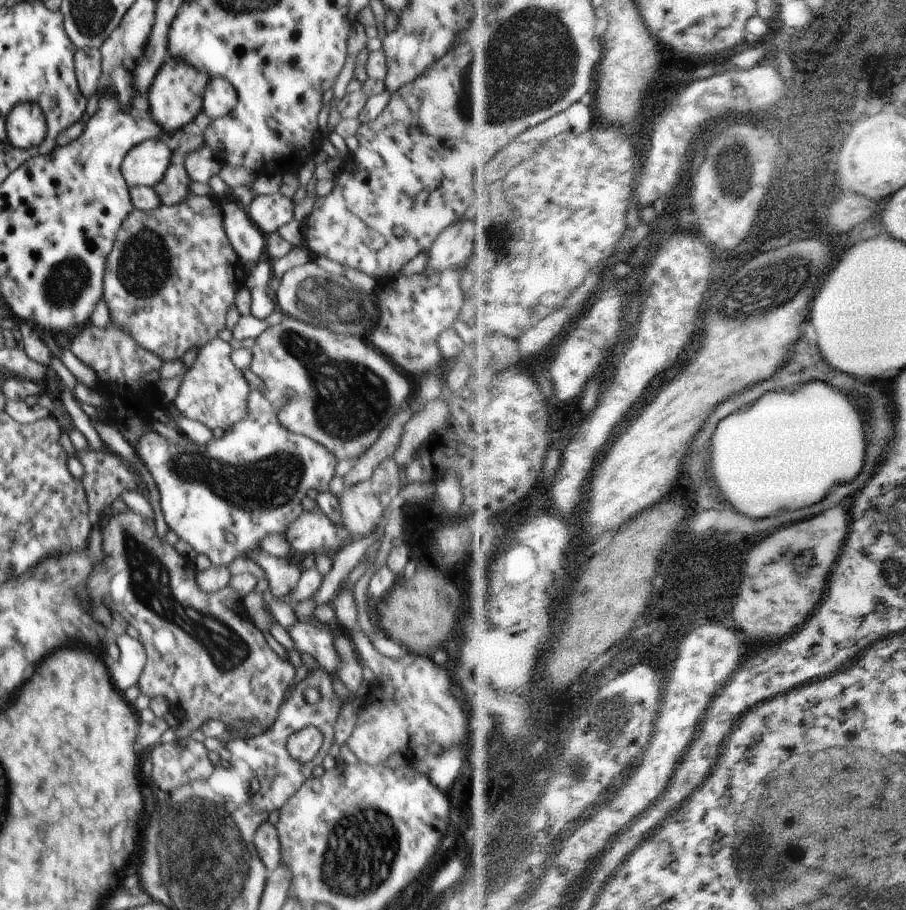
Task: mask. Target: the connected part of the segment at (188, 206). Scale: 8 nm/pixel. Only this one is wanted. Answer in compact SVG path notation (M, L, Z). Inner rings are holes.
M190 191L180 204L160 205L149 211L133 209L126 216L106 260L103 299L114 324L128 332L138 346L153 352L165 363L182 360L188 350L204 348L208 342L218 339L246 276L245 265L226 236L221 204L208 195L195 196Z

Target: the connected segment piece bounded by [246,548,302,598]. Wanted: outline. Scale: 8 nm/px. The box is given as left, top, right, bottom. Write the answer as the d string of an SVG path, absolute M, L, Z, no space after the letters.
M258 548L250 550L246 554L246 558L256 562L264 570L264 574L269 577L269 589L277 598L286 596L288 592L292 592L296 588L296 584L300 584L302 572L294 560L276 558Z

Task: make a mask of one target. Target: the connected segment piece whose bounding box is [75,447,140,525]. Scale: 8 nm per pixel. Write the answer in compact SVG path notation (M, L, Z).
M88 447L88 450L84 450L84 452L76 452L75 456L80 461L80 464L84 466L84 476L81 478L81 481L89 506L89 519L93 525L97 524L100 512L106 510L124 492L140 491L138 476L122 462L116 453L112 454L110 450L110 448L106 448L106 450L92 450L92 448Z

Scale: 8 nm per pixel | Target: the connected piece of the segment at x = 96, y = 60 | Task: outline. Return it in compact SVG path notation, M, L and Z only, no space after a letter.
M78 48L74 54L74 68L80 92L90 98L96 92L98 80L102 76L102 55L99 48Z

